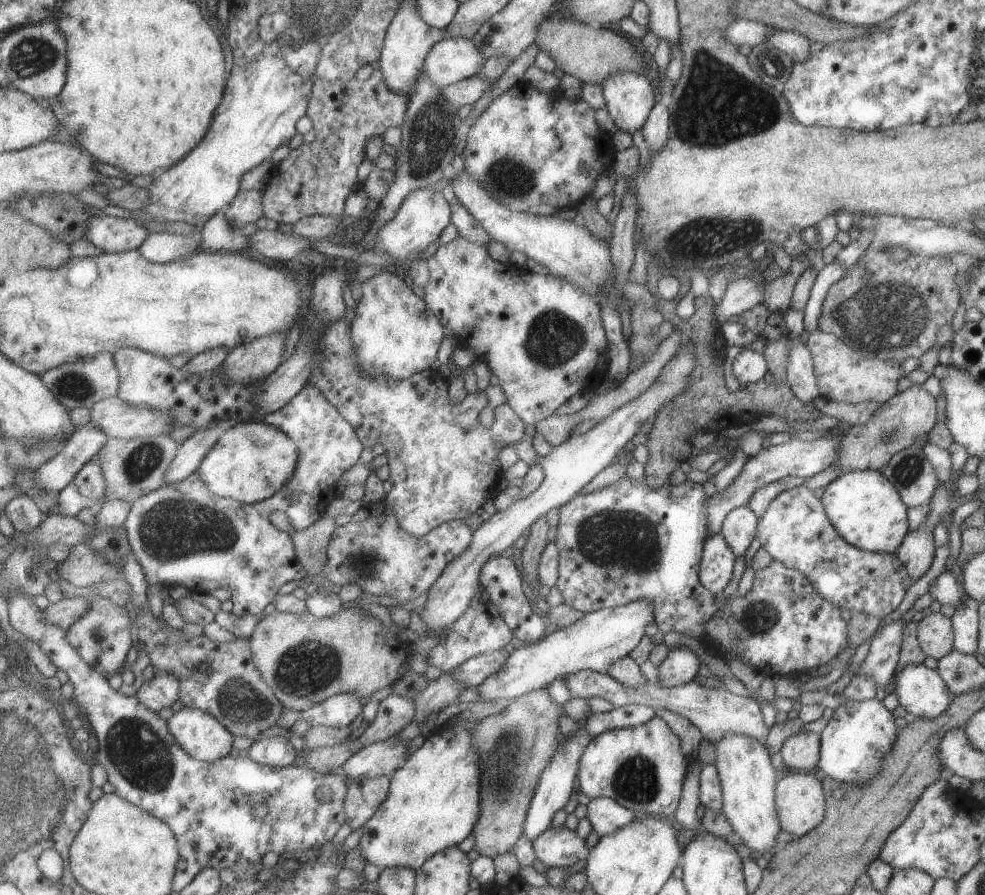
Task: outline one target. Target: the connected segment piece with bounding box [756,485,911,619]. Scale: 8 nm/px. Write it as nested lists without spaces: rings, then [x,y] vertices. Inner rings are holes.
[[[798,485],[770,501],[768,508],[756,522],[756,536],[760,546],[767,551],[772,560],[782,562],[787,568],[798,570],[819,596],[839,610],[849,610],[850,614],[865,613],[882,619],[899,606],[906,589],[911,584],[905,567],[893,553],[862,551],[847,544],[829,522],[821,501],[811,492],[812,490],[807,489],[805,485]]]

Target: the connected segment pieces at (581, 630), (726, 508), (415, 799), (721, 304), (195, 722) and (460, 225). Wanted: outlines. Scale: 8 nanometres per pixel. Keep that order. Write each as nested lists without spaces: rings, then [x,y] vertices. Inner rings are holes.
[[[643,599],[615,608],[584,613],[570,627],[556,630],[536,643],[511,651],[507,664],[478,685],[476,692],[480,700],[486,702],[497,698],[515,699],[544,689],[557,679],[580,670],[607,675],[617,659],[627,656],[639,644],[645,635],[645,626],[654,622],[653,617],[652,604]]]
[[[841,434],[831,439],[823,437],[812,441],[790,438],[778,445],[770,445],[766,449],[761,448],[757,454],[748,457],[736,478],[723,490],[720,490],[720,494],[713,492],[711,496],[705,499],[706,538],[719,533],[725,515],[734,508],[747,505],[749,498],[757,488],[761,488],[761,486],[765,486],[765,484],[769,484],[773,480],[779,480],[784,476],[799,476],[799,478],[806,479],[831,466],[833,459],[838,455],[836,448],[839,447],[840,436]]]
[[[469,728],[428,734],[424,743],[391,775],[388,799],[364,826],[359,849],[366,861],[380,866],[420,869],[432,856],[449,847],[458,847],[474,833],[481,818],[482,758]]]
[[[750,275],[731,281],[727,285],[722,299],[718,303],[714,303],[712,320],[721,326],[730,315],[740,315],[756,304],[763,303],[766,282],[763,279],[762,284],[756,284]]]
[[[183,706],[168,723],[173,736],[193,758],[212,763],[233,752],[235,735],[209,712]]]
[[[454,194],[453,198],[449,198],[449,202],[453,207],[452,224],[457,228],[459,236],[464,239],[473,241],[475,244],[484,245],[491,244],[494,238],[485,230],[485,227],[465,208],[464,204]]]

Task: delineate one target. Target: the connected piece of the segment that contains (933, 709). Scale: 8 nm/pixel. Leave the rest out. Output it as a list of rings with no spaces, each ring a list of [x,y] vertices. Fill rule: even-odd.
[[[923,663],[906,664],[893,673],[892,683],[898,705],[922,719],[940,715],[953,696],[936,669],[928,669]]]

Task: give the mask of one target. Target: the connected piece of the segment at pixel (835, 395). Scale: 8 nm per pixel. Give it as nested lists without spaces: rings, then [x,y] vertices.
[[[815,330],[809,334],[805,346],[809,349],[821,397],[842,403],[860,403],[872,400],[884,403],[897,394],[897,380],[901,377],[900,362],[882,361],[874,355],[863,354],[845,346],[834,334]]]

